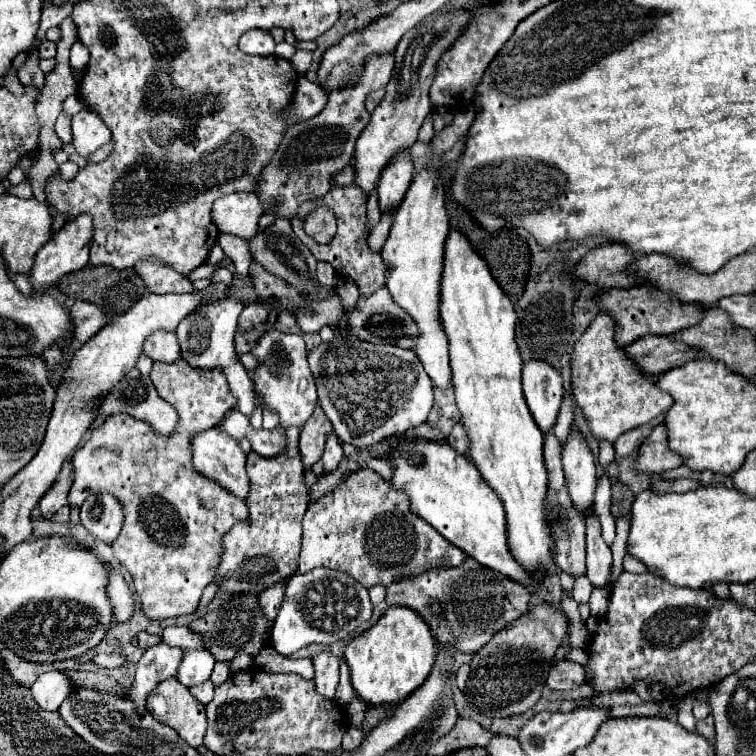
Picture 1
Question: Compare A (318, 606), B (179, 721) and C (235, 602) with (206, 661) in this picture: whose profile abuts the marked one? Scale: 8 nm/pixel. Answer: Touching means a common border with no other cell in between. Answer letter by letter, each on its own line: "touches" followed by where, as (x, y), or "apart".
A: apart
B: touches (180, 682)
C: touches (210, 654)

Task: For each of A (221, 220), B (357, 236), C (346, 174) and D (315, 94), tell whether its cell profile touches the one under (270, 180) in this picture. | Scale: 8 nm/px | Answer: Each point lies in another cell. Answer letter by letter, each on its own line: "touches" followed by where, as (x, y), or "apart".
A: touches (260, 200)
B: touches (312, 199)
C: touches (337, 170)
D: touches (313, 115)

